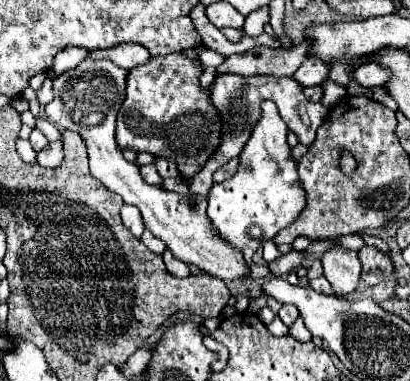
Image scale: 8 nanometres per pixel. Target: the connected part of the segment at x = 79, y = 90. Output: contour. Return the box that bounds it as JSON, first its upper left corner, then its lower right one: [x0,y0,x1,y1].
[45,58,247,280]

